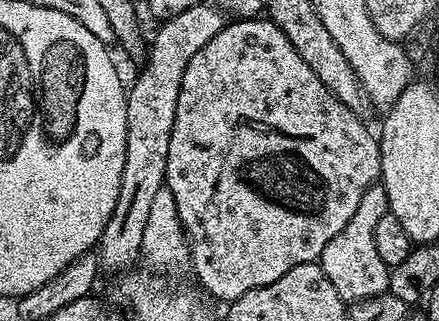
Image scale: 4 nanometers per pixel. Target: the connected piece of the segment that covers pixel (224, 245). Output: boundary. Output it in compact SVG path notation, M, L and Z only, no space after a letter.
M267 18L255 20L236 20L227 25L226 31L214 34L194 58L190 58L190 66L186 66L186 74L182 74L182 82L178 90L178 110L174 114L174 130L170 134L170 154L166 154L166 187L170 190L174 206L178 206L178 218L188 237L188 255L190 268L196 271L200 279L199 287L205 293L217 296L223 302L231 302L242 298L250 290L258 290L258 286L270 286L270 282L278 282L286 270L294 270L294 266L317 263L326 250L326 242L350 222L354 210L358 210L358 202L362 202L362 194L380 180L380 142L379 139L360 121L357 113L350 111L322 82L318 82L318 74L302 62L298 50L290 46L290 38L278 30L274 21Z

